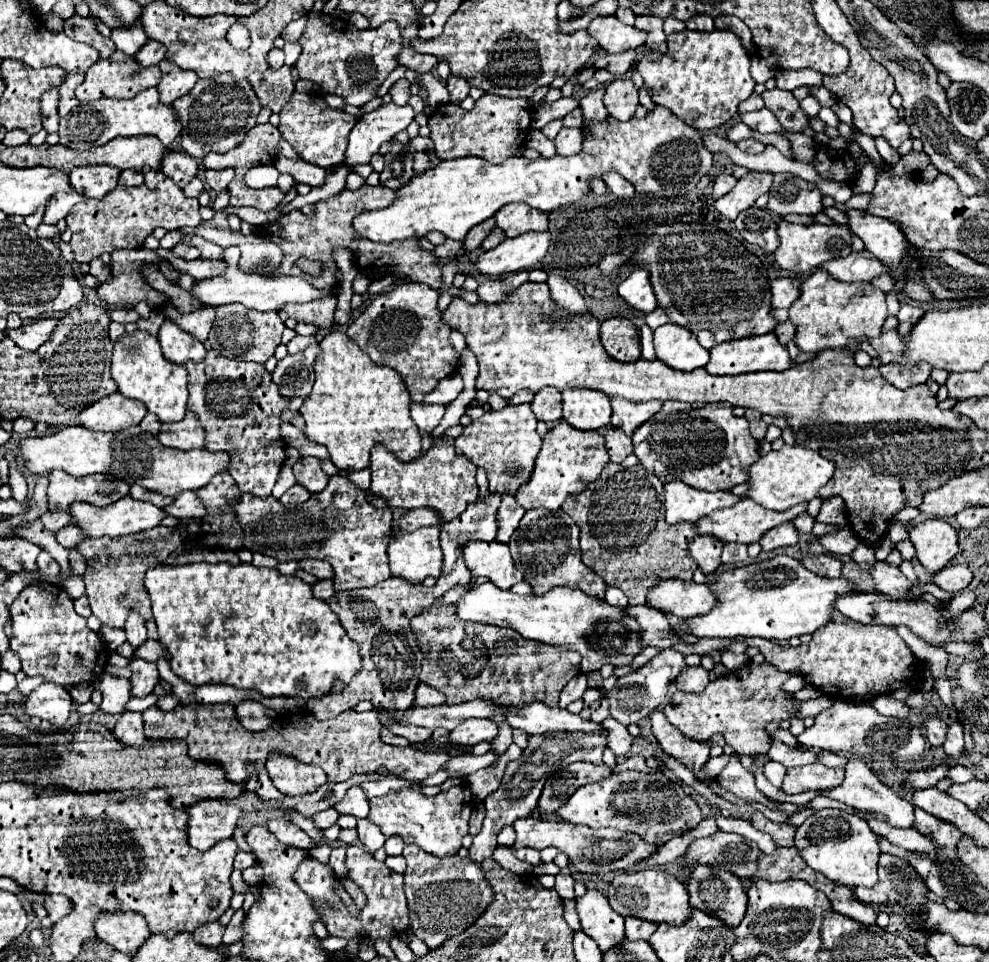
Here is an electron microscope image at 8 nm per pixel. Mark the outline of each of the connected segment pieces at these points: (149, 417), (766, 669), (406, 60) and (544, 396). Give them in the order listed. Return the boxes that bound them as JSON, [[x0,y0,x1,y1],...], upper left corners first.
[[141,413,161,435],[663,661,831,755],[401,47,437,73],[531,389,561,421]]

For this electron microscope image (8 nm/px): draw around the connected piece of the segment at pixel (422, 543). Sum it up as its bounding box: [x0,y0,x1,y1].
[389,527,443,583]

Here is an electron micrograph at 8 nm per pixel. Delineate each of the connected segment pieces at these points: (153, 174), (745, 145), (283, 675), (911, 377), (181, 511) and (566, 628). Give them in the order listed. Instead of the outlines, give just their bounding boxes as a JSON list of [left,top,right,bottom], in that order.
[[141,169,167,189],[737,139,767,153],[145,563,361,697],[879,365,931,389],[165,491,207,519],[457,583,643,673]]

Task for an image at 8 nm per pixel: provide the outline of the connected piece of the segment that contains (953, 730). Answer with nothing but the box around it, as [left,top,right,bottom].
[943,721,963,757]

